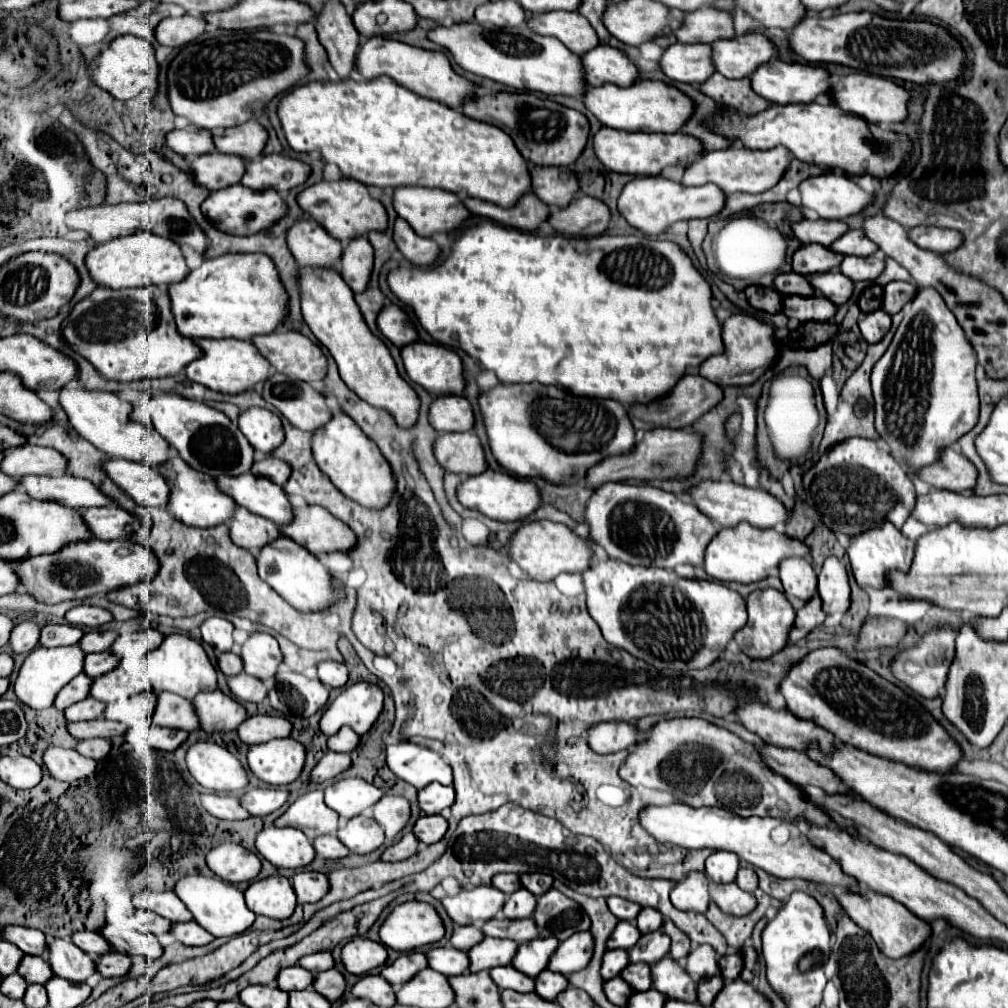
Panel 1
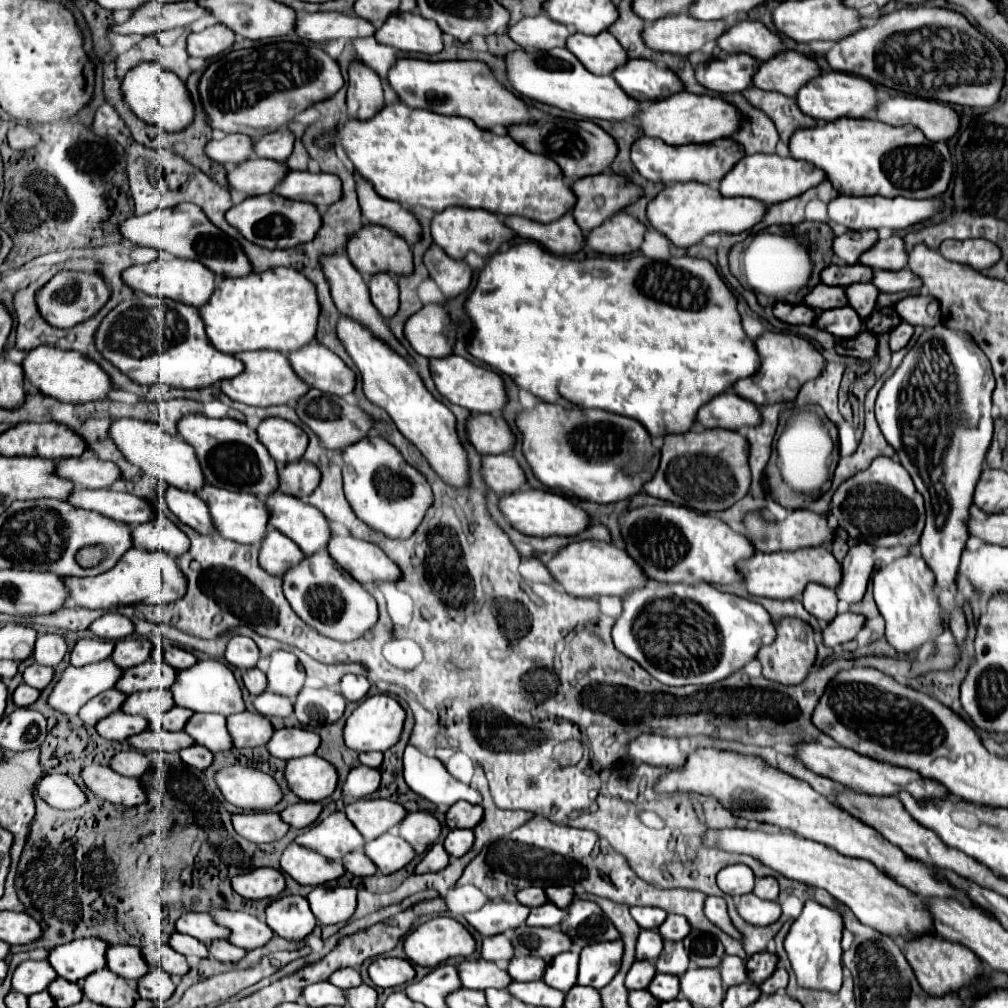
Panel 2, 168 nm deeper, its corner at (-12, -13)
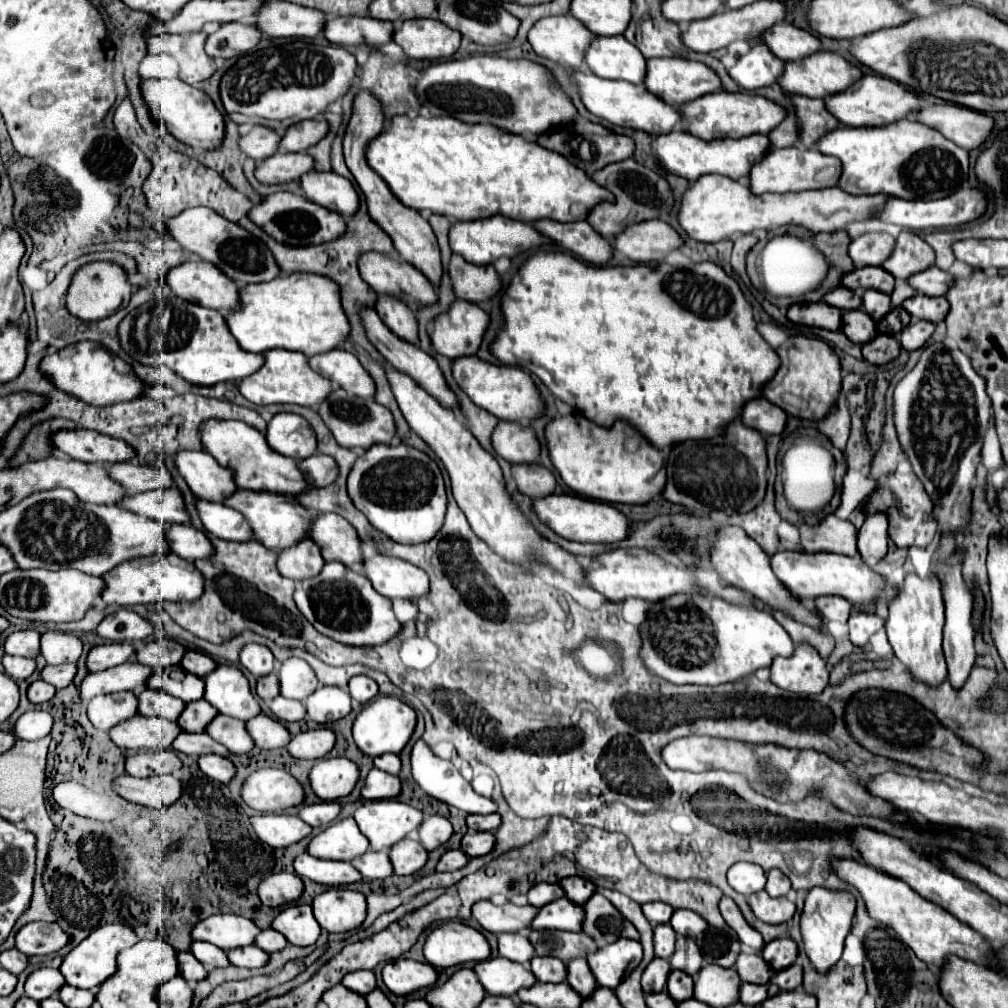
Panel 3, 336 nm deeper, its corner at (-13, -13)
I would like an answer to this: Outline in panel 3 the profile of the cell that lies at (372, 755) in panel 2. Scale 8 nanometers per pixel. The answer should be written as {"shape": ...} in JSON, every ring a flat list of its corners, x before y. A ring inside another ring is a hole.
{"shape":[[384,753,384,755,376,757,376,759,374,759,374,765,376,765,378,769,390,773,390,775,398,775,400,769,402,769,400,755,396,755,396,753]]}

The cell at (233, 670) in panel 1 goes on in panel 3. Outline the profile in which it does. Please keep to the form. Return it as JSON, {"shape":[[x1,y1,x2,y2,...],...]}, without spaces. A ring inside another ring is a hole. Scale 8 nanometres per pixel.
{"shape":[[276,675,260,677,260,679,258,679,258,685,256,685,256,691,258,691,258,695,260,695,264,701,274,699,274,697,280,693,280,683,278,683,278,677,276,677]]}

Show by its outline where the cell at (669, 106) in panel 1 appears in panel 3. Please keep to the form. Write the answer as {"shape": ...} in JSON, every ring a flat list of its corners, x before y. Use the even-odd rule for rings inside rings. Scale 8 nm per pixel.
{"shape":[[718,91,710,93,706,97,694,99,692,103,686,103,680,107,684,115,684,131,702,137,706,141,710,139,724,139,724,137,744,137,752,133,768,133,778,123,786,119,786,109,766,97,760,95,750,95,750,93,728,93,728,91]]}

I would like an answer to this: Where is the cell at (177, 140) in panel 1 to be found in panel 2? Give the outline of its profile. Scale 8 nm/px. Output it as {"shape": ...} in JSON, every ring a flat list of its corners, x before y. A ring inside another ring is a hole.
{"shape":[[225,135,219,141,209,141,205,145,205,153,209,159,215,163,229,167,245,161,247,157,253,155,253,143,247,135]]}

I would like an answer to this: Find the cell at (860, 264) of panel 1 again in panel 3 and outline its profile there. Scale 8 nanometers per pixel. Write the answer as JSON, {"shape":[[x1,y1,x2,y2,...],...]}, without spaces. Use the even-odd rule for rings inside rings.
{"shape":[[928,267,926,271,920,271,916,275,912,275,908,279,908,283,922,295,930,295,930,297,938,297,938,295,946,295,948,289,954,283,954,275,950,275,948,271,934,267]]}

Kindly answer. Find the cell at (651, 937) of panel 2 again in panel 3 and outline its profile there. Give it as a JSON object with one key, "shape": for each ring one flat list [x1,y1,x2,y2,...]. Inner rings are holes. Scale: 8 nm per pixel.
{"shape":[[662,923,654,927,654,951,656,957,668,959,674,953,674,943,676,943,676,933,670,927,670,923]]}

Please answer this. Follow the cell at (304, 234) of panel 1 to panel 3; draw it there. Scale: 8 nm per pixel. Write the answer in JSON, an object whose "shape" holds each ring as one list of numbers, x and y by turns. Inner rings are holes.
{"shape":[[364,309,364,311,362,311,362,319,364,319,364,325,366,325,366,331,368,331,370,341,376,345,376,349,386,357,386,361,388,361,396,371,400,371,400,373,412,377,412,379,414,379,428,395,432,395,442,407,448,407,448,409,460,413,460,403,458,403,456,393,450,391,450,387,448,387,448,383,446,383,446,379,444,379,444,375,442,375,438,363,436,363,426,351,422,351,418,345,412,345,412,343,406,343,406,341,398,339,390,329,386,329,386,325,382,323,382,319,378,317,378,313,376,313,374,309]]}

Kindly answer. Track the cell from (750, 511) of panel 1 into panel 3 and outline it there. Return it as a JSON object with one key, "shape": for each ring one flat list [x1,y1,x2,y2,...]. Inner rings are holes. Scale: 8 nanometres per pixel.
{"shape":[[828,515,820,525,800,525,800,537,806,553,842,553,858,557,856,527,850,521,842,521,836,515]]}

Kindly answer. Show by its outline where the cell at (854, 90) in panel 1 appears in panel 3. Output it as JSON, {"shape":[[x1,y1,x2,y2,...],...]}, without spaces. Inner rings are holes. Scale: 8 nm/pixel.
{"shape":[[954,103,922,105,918,111,918,121,938,129,946,139,966,151,982,147,990,139,996,125,990,115]]}

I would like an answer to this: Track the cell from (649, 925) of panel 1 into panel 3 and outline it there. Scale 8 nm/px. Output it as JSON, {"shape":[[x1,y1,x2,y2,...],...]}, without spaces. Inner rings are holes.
{"shape":[[676,909,670,919,670,925,678,935,690,935,690,937,700,935,708,927,706,919,694,913,692,909]]}

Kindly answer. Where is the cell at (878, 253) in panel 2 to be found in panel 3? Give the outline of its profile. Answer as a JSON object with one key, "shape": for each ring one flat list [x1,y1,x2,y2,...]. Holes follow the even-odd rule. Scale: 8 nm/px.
{"shape":[[900,233,900,237,896,239,896,247,892,257,884,263,886,271,890,271,896,279,906,281,908,277,912,277,914,273,924,271,926,267,934,265,934,249,924,243,922,237,918,237,916,233]]}

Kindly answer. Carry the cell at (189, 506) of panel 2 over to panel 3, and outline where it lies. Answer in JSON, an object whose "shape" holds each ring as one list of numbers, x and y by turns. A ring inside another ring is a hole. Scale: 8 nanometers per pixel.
{"shape":[[198,501,196,507,204,527,212,535,220,539,228,539,228,541,252,539,250,525,240,511,234,511,232,507,226,507,224,503,212,503,212,501]]}

